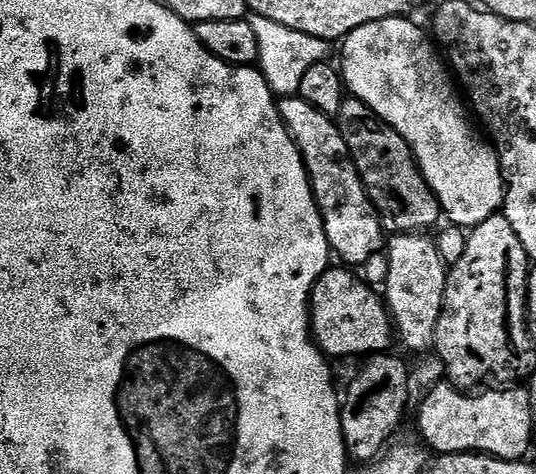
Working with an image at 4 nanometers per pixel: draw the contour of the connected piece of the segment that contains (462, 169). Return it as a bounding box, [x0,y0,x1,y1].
[340,16,503,230]

